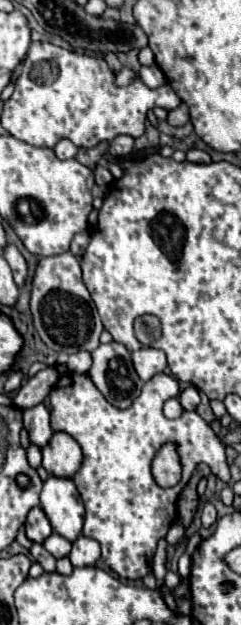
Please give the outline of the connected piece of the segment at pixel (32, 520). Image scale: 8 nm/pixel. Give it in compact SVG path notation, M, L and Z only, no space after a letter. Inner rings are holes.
M33 507L29 511L27 523L25 523L25 531L27 531L27 537L33 543L43 543L45 537L49 537L53 533L53 529L49 525L49 519L45 517L45 511L41 507Z

